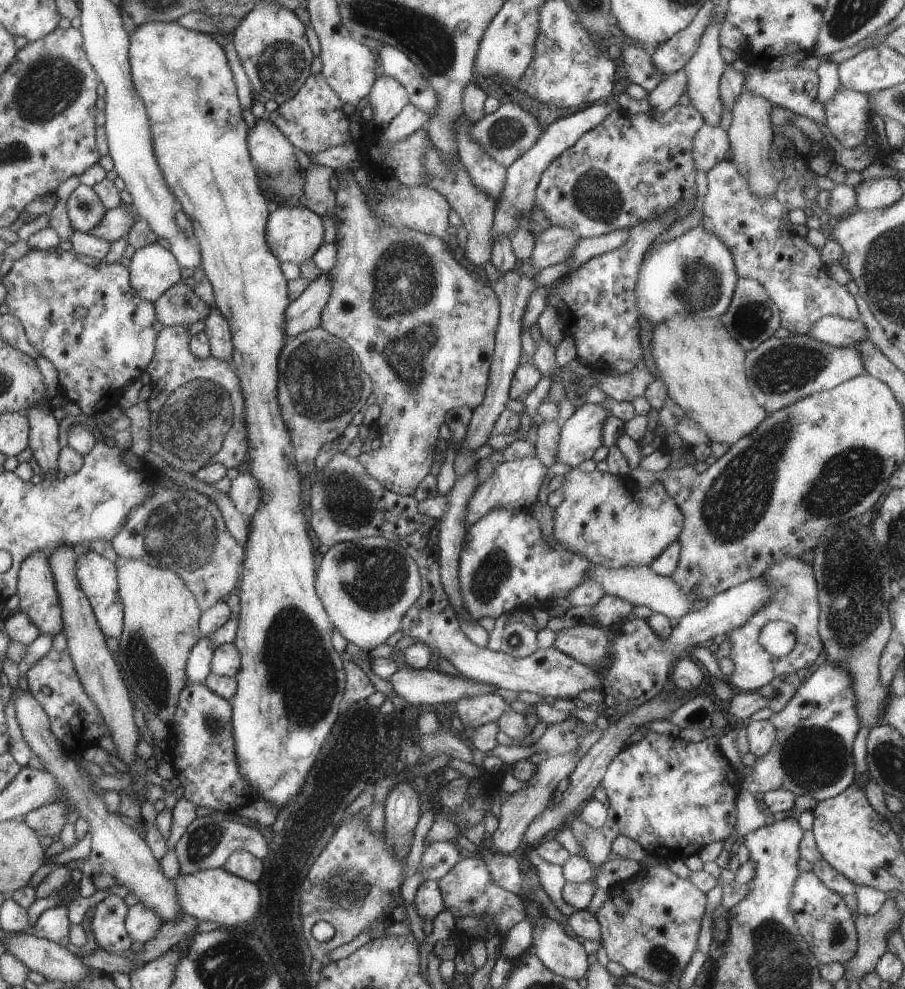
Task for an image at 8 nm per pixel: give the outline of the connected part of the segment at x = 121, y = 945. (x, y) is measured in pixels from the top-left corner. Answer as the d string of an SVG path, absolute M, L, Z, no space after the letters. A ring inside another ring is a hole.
M110 895L95 906L92 930L96 944L109 953L120 955L134 942L126 930L129 906L124 898Z

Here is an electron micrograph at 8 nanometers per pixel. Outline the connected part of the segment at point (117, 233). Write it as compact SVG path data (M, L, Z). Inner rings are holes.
M122 203L115 209L106 211L102 220L88 233L109 243L117 241L121 236L129 232L133 222L136 220L136 218L132 218L131 210L134 211L132 204L126 205Z

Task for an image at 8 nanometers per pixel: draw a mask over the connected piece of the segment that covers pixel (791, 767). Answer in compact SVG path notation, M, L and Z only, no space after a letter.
M828 662L821 665L813 674L808 676L808 679L801 683L796 694L789 700L789 703L786 704L782 710L774 713L769 719L777 730L776 742L764 756L757 758L755 764L751 766L752 774L742 779L741 786L744 790L755 795L757 792L765 793L776 789L788 789L792 794L795 794L795 796L812 796L812 798L816 798L816 800L825 801L826 799L838 796L843 790L846 790L848 786L850 786L850 783L855 782L854 774L856 774L857 768L855 767L855 760L853 759L853 742L861 726L858 720L858 713L855 709L853 682L851 681L850 675L844 669Z

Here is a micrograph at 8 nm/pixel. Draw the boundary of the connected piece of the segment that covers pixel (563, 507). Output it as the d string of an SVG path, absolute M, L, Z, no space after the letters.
M578 467L564 474L565 478L560 489L563 490L563 501L554 508L553 538L562 546L570 547L575 553L589 558L595 565L603 567L635 567L651 565L651 562L678 539L683 529L684 515L672 500L665 486L660 482L652 482L649 487L638 484L628 477L619 477L608 471L592 471L585 473Z

